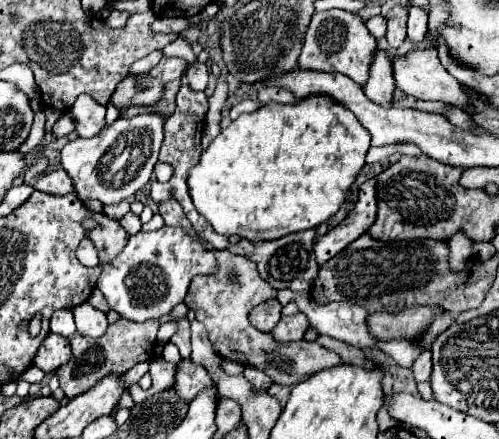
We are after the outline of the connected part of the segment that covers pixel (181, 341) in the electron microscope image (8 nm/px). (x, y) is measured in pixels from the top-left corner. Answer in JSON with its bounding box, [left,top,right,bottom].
[171,317,191,357]

